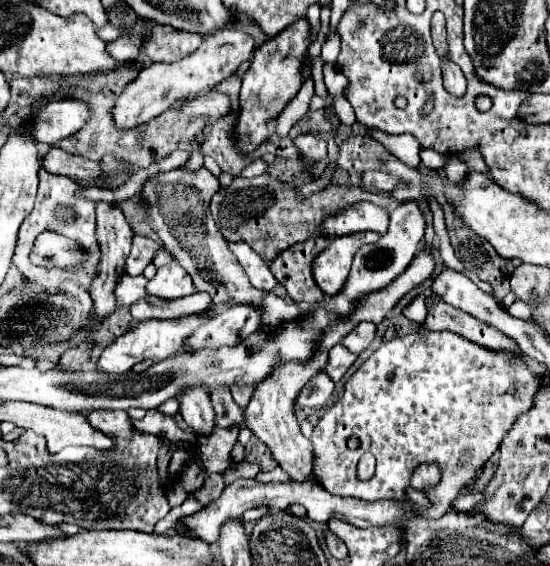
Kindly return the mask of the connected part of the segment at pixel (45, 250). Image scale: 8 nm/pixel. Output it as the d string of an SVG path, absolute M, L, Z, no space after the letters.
M40 233L36 237L34 249L30 253L30 261L40 267L60 267L60 269L72 269L78 261L86 257L76 245L58 233Z

